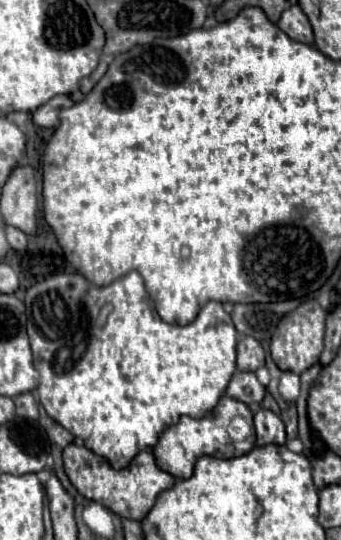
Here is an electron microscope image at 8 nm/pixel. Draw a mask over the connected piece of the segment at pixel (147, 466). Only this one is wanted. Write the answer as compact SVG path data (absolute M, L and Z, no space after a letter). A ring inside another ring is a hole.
M69 444L63 450L63 462L65 462L65 472L71 480L71 484L87 498L93 502L103 504L105 508L109 508L111 512L115 512L121 518L129 518L129 520L137 520L141 522L147 512L151 510L151 506L155 504L159 492L171 488L175 484L175 478L167 472L163 472L153 456L153 450L141 450L133 462L121 470L115 470L109 460L105 460L99 454L91 454L91 450L87 450L83 444Z

